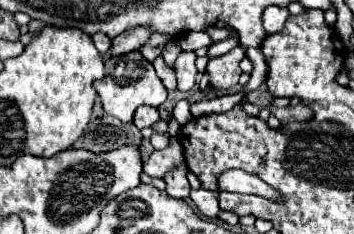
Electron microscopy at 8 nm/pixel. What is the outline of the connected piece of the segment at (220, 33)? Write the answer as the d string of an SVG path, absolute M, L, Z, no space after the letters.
M213 26L205 29L204 32L206 32L211 37L213 42L218 42L227 38L227 36L234 34L236 31L231 28L225 28L225 27L219 28Z

